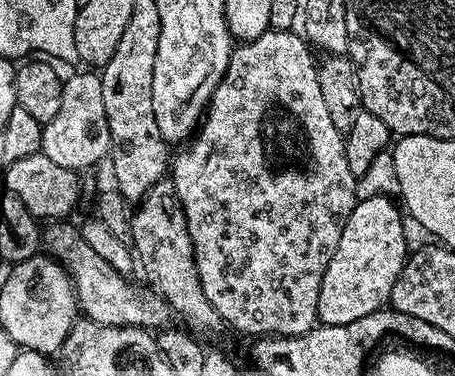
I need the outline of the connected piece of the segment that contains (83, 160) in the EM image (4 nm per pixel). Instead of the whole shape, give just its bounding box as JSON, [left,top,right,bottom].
[42,73,111,171]

